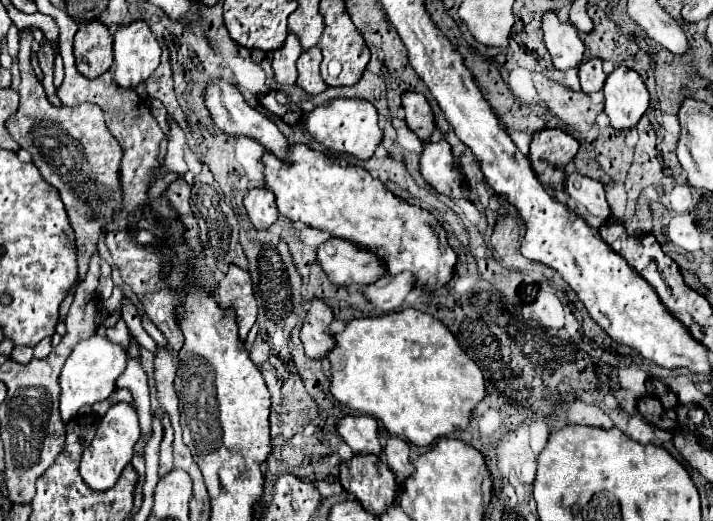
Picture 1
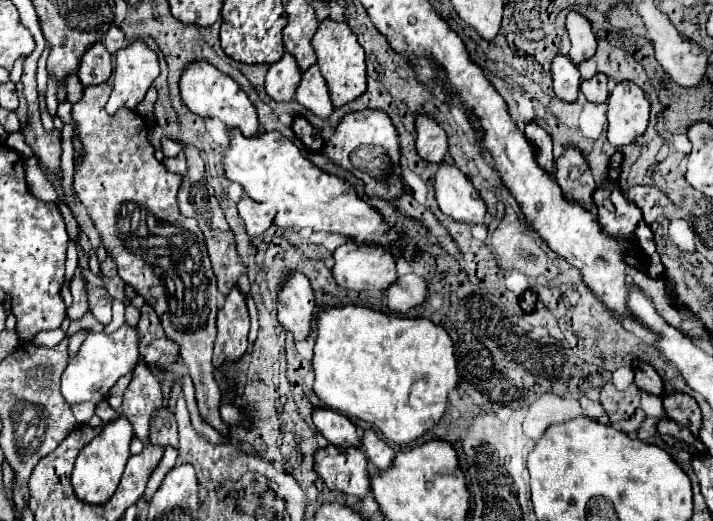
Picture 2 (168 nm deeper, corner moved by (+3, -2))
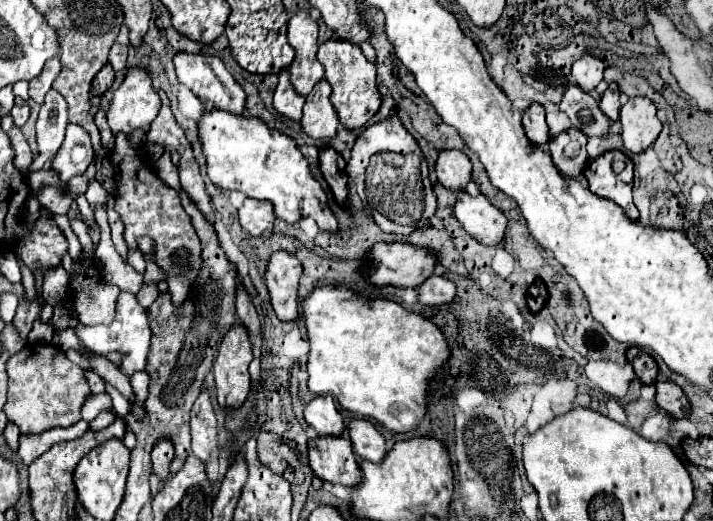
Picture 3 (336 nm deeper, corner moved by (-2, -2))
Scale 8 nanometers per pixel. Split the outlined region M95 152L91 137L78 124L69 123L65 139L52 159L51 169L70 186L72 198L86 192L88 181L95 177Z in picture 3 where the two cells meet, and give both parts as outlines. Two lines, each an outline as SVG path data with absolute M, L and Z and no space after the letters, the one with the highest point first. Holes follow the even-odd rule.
M69 123L65 139L52 159L51 169L58 173L63 184L68 184L73 177L84 174L94 160L95 152L90 135L82 126Z
M94 161L88 166L88 170L84 174L77 175L76 177L73 177L73 179L70 179L69 183L67 184L71 189L71 193L69 195L71 195L72 198L75 198L75 196L86 192L88 181L91 180L91 177L95 177Z

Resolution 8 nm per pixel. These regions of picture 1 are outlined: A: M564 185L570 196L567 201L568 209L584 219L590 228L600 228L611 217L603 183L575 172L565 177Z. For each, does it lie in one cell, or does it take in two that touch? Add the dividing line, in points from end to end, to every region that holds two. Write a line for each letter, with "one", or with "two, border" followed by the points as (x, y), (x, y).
A: one

